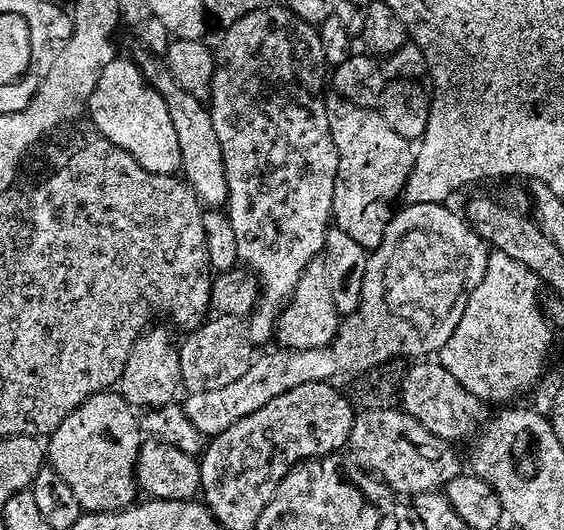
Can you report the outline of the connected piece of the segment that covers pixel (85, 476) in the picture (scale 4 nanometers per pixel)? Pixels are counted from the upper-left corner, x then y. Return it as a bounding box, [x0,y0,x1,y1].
[47,391,143,510]

